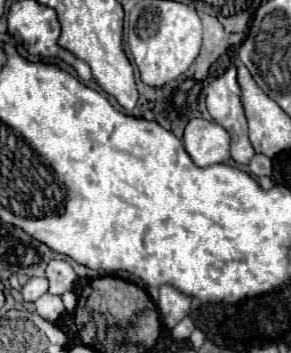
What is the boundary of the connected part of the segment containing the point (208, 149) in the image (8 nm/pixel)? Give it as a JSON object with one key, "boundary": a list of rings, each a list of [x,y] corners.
{"boundary":[[[194,118],[186,124],[182,144],[196,166],[212,166],[228,160],[228,132],[216,124],[202,118]]]}

